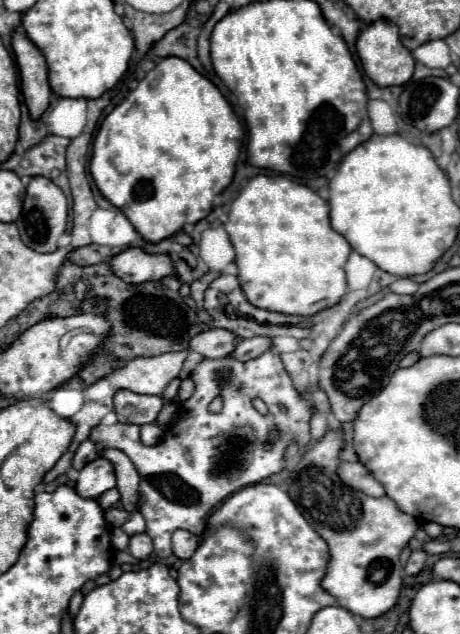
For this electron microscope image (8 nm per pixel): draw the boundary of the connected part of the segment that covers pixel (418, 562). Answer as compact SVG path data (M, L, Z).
M422 549L414 551L406 563L406 569L404 569L406 575L418 575L424 567L424 561L426 561L426 551L422 551Z

